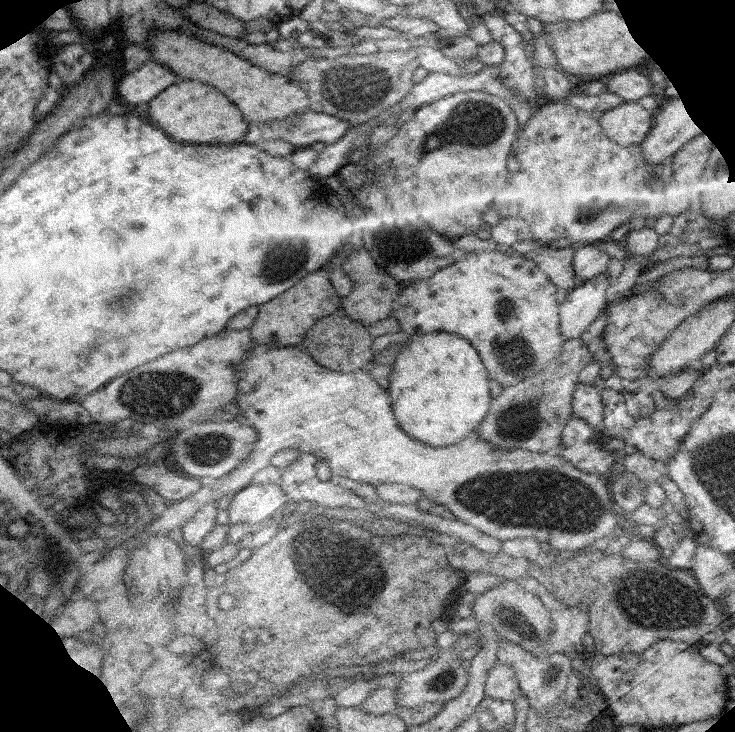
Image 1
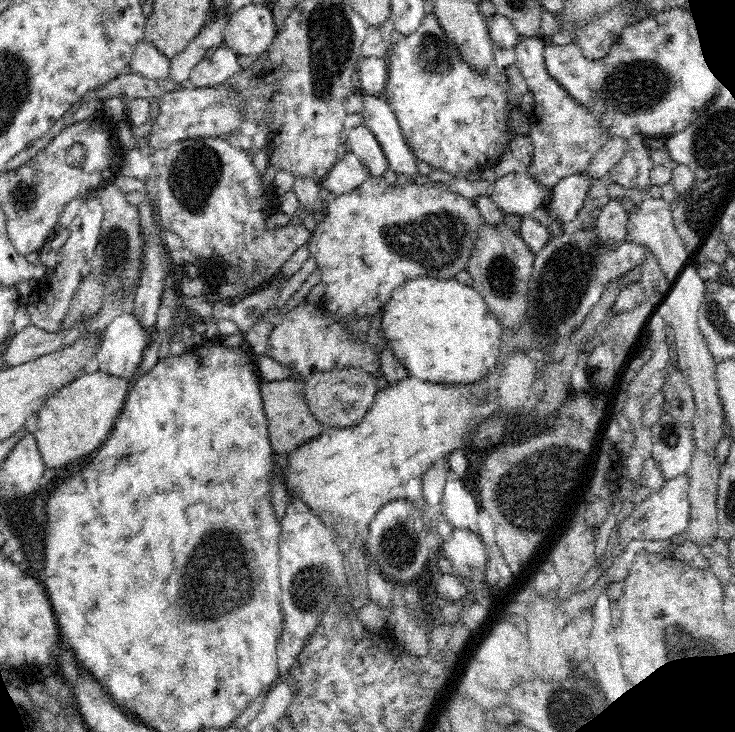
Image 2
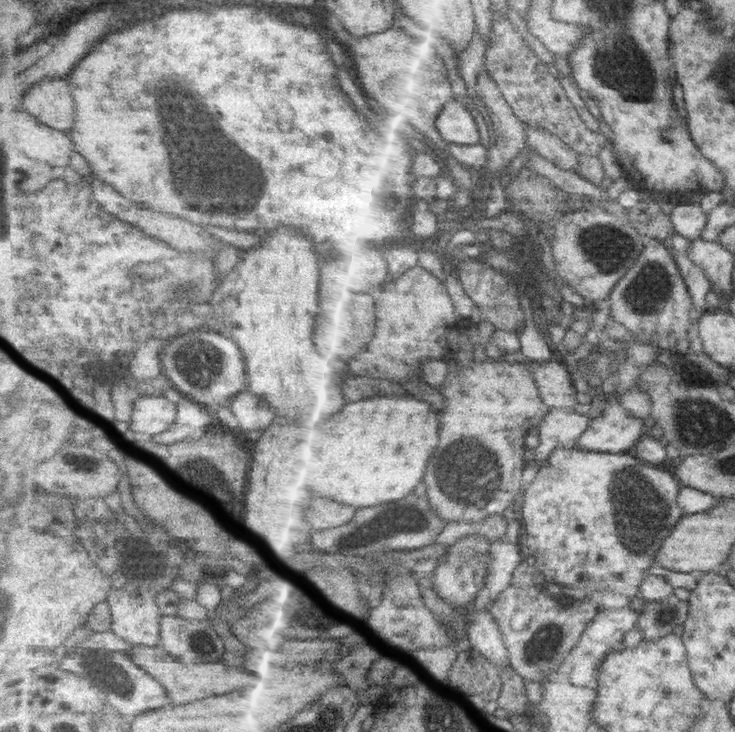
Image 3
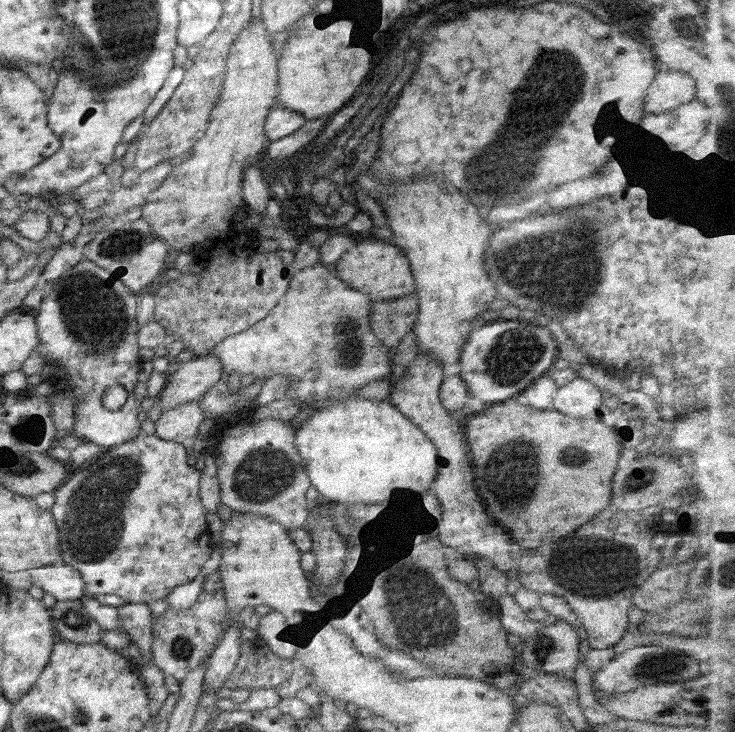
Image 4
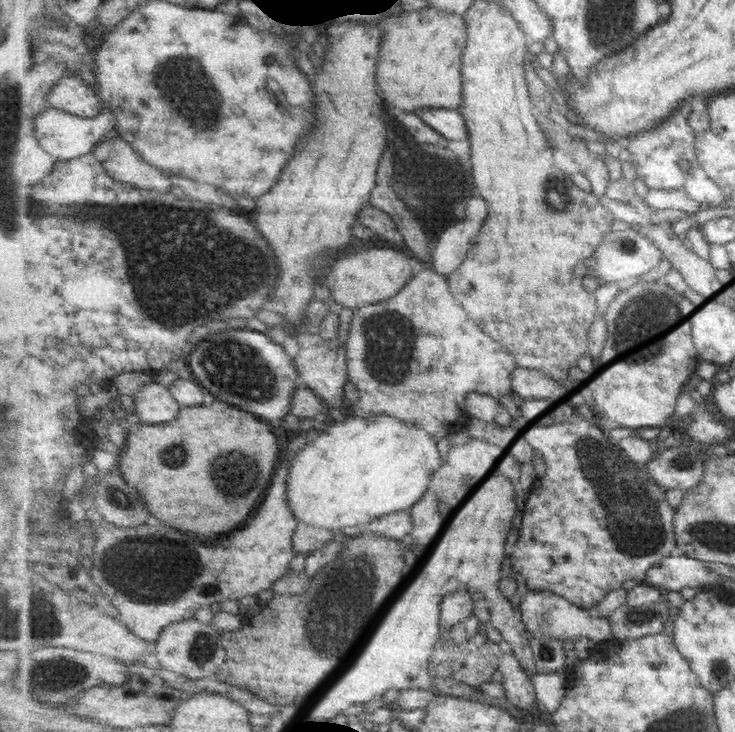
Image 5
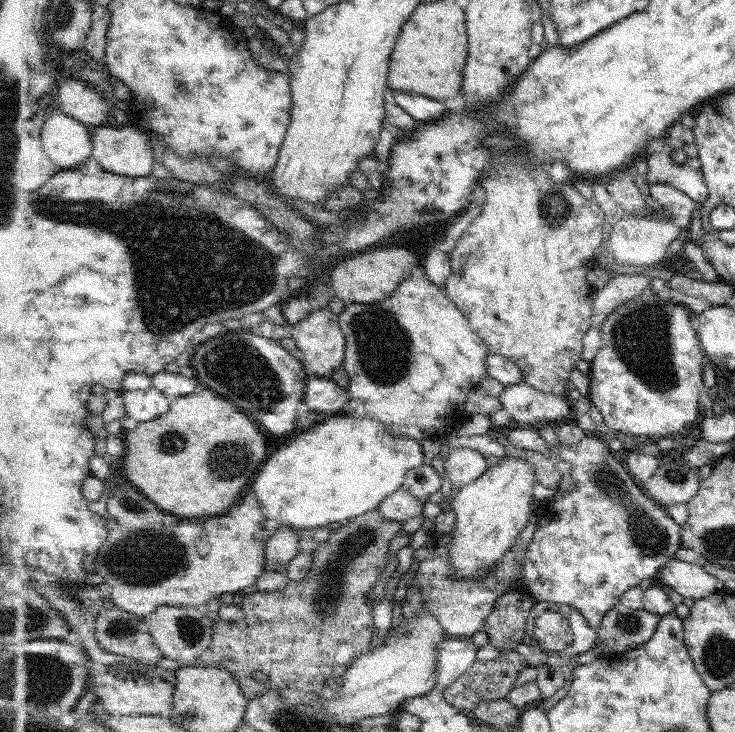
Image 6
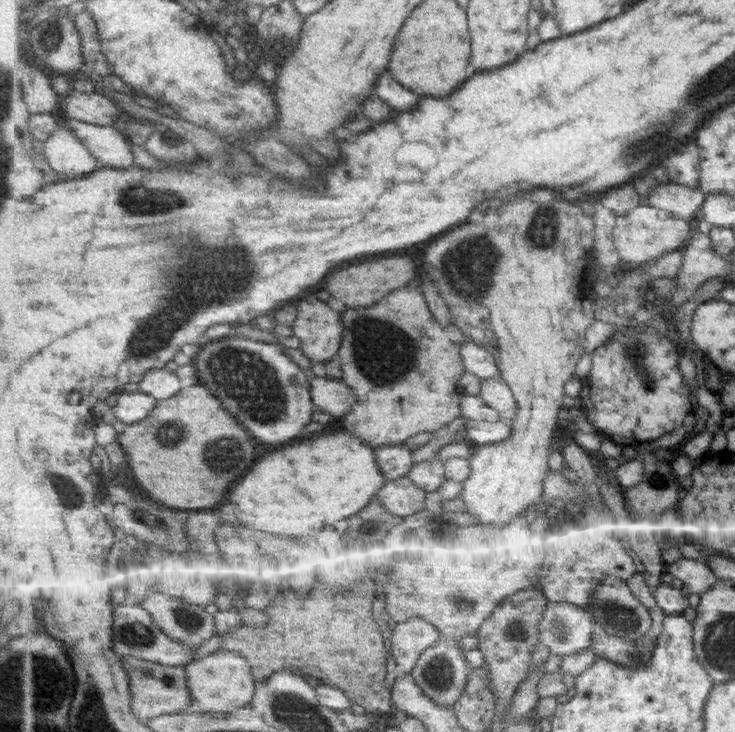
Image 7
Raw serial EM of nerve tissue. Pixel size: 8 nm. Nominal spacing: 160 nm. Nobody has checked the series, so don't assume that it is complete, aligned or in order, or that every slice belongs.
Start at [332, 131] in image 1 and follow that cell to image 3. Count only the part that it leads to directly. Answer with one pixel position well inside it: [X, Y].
[456, 124]

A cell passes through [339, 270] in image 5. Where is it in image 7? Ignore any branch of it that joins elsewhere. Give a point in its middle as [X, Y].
[363, 285]

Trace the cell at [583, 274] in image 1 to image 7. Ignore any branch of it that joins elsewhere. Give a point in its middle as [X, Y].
[496, 391]

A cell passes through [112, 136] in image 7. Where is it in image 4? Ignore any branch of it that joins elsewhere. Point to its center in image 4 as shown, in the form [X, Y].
[612, 176]

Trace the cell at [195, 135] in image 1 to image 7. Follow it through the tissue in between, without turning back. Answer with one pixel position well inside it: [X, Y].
[433, 54]

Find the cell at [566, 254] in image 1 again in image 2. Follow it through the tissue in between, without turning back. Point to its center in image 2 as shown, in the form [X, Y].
[345, 173]

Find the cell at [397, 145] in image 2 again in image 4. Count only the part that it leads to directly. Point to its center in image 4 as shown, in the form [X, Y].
[86, 323]

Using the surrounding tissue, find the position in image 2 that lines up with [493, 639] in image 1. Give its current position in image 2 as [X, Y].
[654, 359]

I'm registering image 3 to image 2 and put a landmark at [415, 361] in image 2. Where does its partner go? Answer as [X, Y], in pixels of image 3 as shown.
[363, 408]

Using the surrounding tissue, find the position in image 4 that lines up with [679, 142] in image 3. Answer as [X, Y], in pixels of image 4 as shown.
[55, 146]

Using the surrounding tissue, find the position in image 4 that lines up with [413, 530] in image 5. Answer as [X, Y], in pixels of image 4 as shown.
[332, 519]

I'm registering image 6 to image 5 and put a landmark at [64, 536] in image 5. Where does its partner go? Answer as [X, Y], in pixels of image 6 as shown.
[60, 532]

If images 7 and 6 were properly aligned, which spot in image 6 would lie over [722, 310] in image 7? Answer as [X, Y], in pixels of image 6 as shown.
[729, 310]

